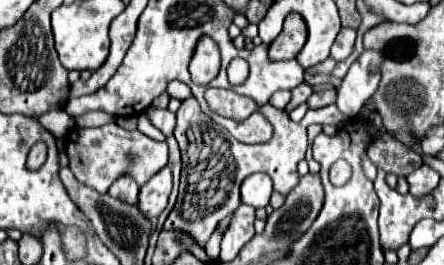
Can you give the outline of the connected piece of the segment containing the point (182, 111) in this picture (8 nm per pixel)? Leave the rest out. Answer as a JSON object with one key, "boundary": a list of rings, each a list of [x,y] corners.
{"boundary":[[[189,97],[181,103],[177,111],[177,127],[173,131],[181,149],[181,159],[183,159],[181,191],[163,229],[167,231],[175,229],[175,231],[187,233],[199,247],[205,247],[205,243],[213,235],[219,221],[231,215],[241,205],[239,185],[243,183],[245,177],[249,177],[251,173],[263,171],[271,177],[275,191],[281,195],[287,195],[299,183],[297,163],[305,157],[308,149],[307,128],[311,123],[327,123],[341,129],[349,121],[349,117],[341,115],[341,111],[337,111],[335,105],[307,111],[299,123],[291,121],[285,111],[275,109],[269,103],[263,105],[263,115],[273,125],[273,137],[267,143],[245,145],[233,139],[221,125],[213,123],[199,109],[197,99]]]}

